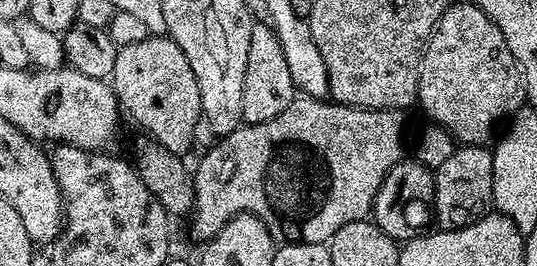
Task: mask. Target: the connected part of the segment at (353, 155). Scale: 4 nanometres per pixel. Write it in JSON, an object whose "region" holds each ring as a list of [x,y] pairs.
{"region":[[[297,96],[281,114],[274,116],[274,120],[239,125],[236,130],[223,135],[219,139],[220,143],[210,147],[201,156],[200,163],[194,166],[196,204],[190,215],[193,236],[201,238],[201,240],[210,239],[234,216],[245,212],[267,219],[269,206],[276,213],[276,218],[280,221],[280,230],[285,234],[285,239],[288,242],[327,243],[334,236],[334,232],[338,232],[338,228],[342,228],[342,224],[350,224],[354,220],[365,220],[371,215],[372,205],[378,196],[378,188],[382,184],[382,180],[386,180],[386,172],[390,172],[390,168],[394,168],[394,164],[398,164],[405,157],[404,116],[406,116],[404,110],[363,110],[360,106],[344,106],[341,102]]]}

